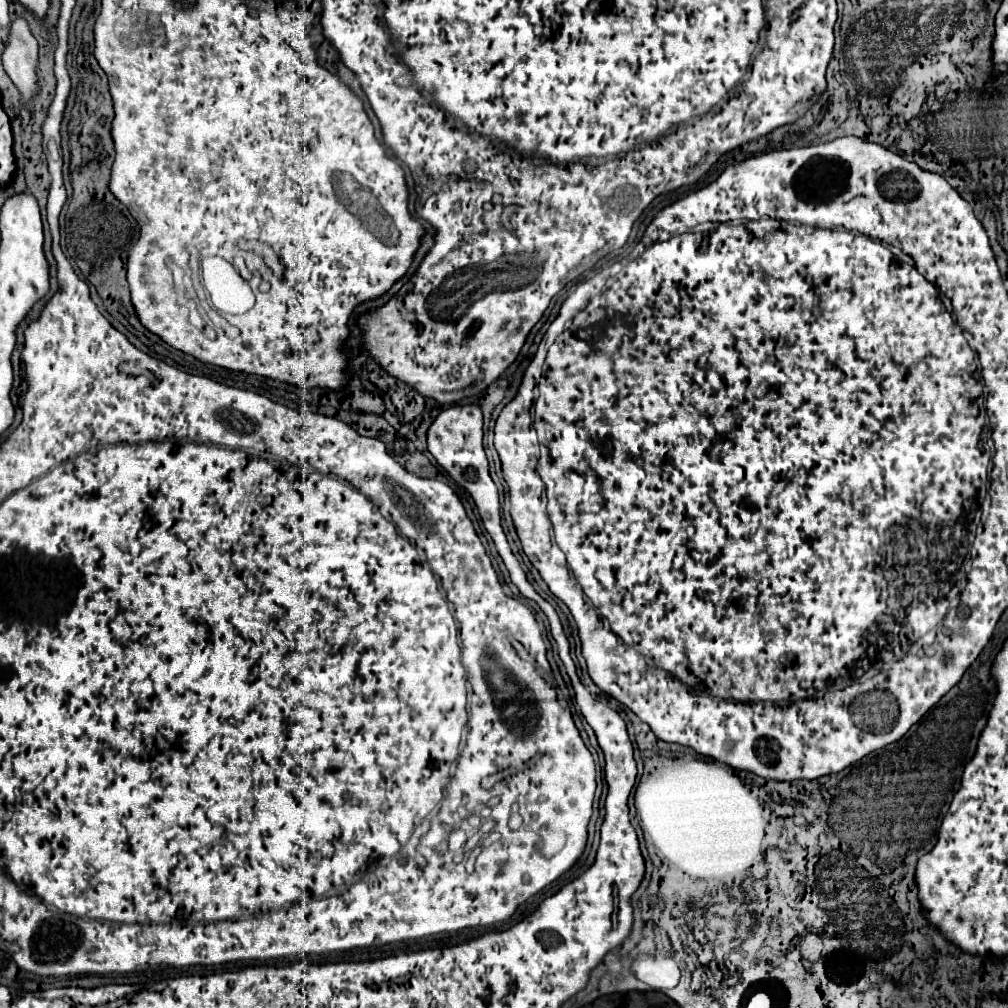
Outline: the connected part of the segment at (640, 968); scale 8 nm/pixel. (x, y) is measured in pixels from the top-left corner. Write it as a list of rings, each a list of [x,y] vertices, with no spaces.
[[[642,957],[636,959],[632,965],[632,973],[648,983],[650,987],[654,987],[656,991],[672,989],[678,985],[680,979],[680,969],[672,959],[666,957]]]

